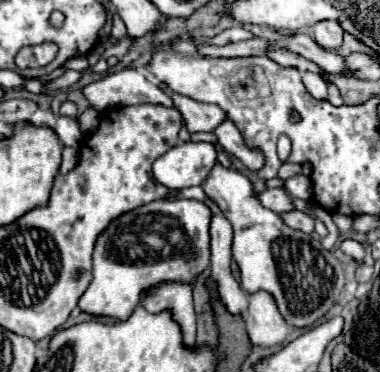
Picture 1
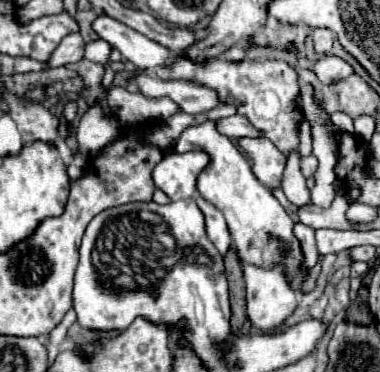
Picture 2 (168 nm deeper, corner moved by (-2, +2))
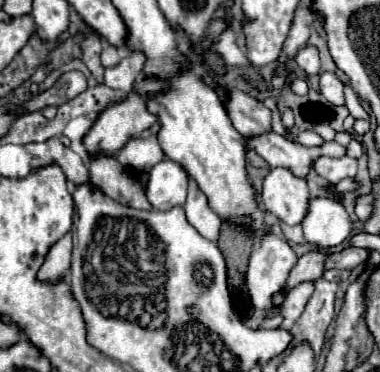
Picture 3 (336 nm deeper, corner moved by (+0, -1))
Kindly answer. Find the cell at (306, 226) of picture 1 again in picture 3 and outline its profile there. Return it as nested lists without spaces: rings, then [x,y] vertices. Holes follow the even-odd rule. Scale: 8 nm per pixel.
[[[302,281],[300,285],[292,287],[292,291],[288,293],[288,297],[284,301],[284,309],[280,311],[284,315],[284,323],[280,327],[290,329],[294,325],[294,321],[302,315],[310,295],[314,293],[314,285],[316,285],[314,281]]]

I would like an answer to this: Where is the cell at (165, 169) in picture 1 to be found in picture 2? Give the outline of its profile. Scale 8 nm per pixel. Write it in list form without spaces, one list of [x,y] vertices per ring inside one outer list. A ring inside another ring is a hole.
[[[166,152],[164,158],[156,164],[152,180],[170,200],[192,198],[196,190],[198,174],[208,166],[210,158],[202,152]]]

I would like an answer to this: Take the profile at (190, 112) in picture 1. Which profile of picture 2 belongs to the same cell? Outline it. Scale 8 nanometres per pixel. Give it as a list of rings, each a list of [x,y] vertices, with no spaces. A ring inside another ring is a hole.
[[[240,114],[218,120],[218,130],[220,130],[220,134],[224,134],[228,138],[262,138],[264,136],[262,130],[254,128],[250,124],[250,120]]]

